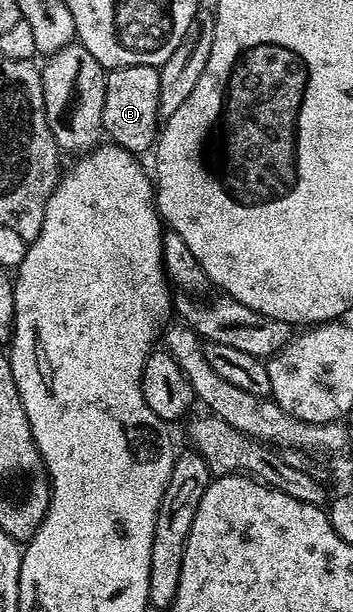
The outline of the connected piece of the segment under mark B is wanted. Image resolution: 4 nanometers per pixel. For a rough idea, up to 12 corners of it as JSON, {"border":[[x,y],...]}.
{"border":[[112,68],[101,126],[142,153],[159,134],[159,70]]}

